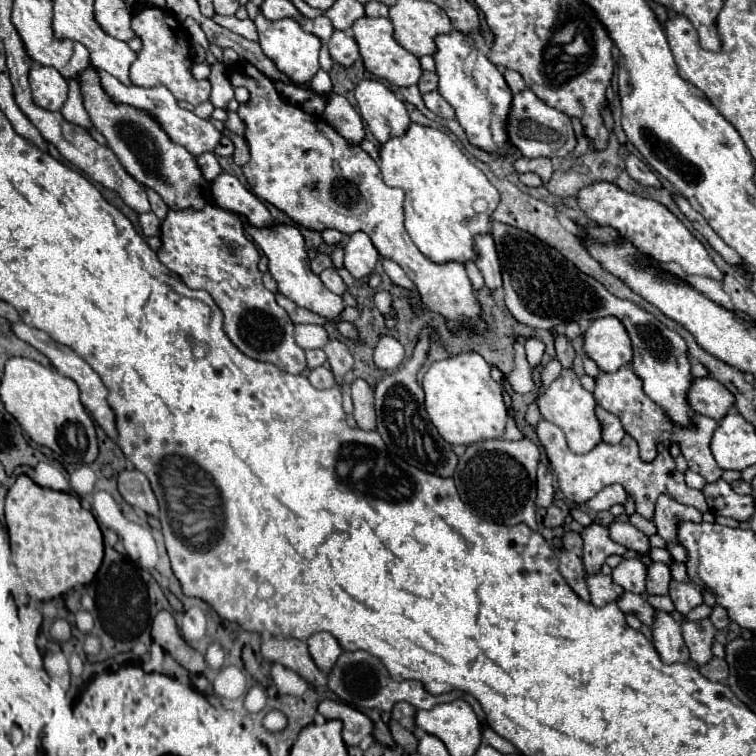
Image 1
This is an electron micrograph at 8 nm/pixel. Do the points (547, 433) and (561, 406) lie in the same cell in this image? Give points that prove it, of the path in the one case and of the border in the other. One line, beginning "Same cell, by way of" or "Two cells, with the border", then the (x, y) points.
Two cells, with the border (542, 418), (562, 429), (566, 436), (568, 447), (578, 455), (588, 453), (598, 443), (602, 442)

